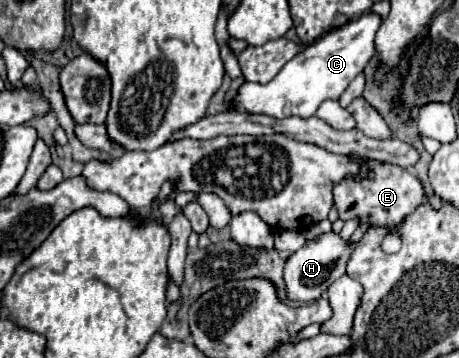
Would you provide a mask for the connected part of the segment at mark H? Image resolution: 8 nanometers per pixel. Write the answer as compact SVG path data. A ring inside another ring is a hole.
M334 232L322 234L314 240L308 240L300 250L296 250L284 266L284 284L286 284L286 296L294 302L310 302L318 300L320 294L340 276L346 274L346 262L352 254L352 244L348 240L340 238Z

